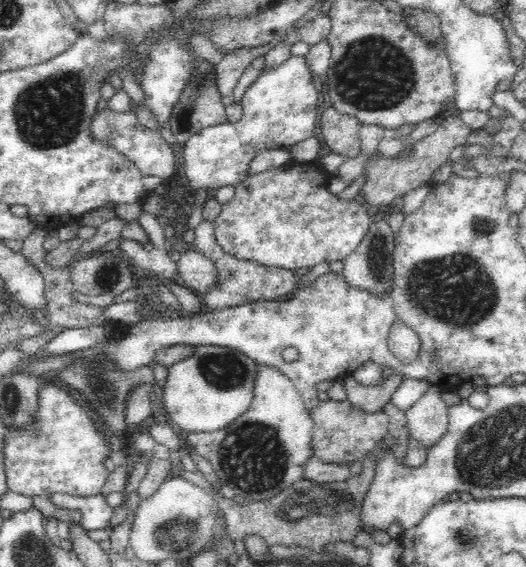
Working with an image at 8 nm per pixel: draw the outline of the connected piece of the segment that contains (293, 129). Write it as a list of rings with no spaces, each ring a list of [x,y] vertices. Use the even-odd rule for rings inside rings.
[[[291,56],[283,63],[267,68],[258,76],[257,80],[246,89],[241,102],[243,115],[236,123],[223,122],[217,126],[209,126],[191,135],[183,146],[185,156],[185,174],[193,190],[207,188],[218,190],[227,184],[239,185],[249,177],[249,163],[261,150],[275,148],[289,148],[297,142],[313,135],[317,110],[319,107],[319,92],[315,89],[310,66],[305,56]]]

